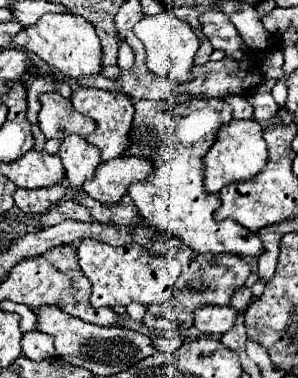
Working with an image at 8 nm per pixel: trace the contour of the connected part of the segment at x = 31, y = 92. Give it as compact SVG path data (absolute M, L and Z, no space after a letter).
M49 75L45 77L25 77L25 87L27 87L27 101L29 101L29 109L27 109L27 119L35 125L37 123L37 113L39 113L39 95L41 93L49 93L55 91L53 87L53 79Z

